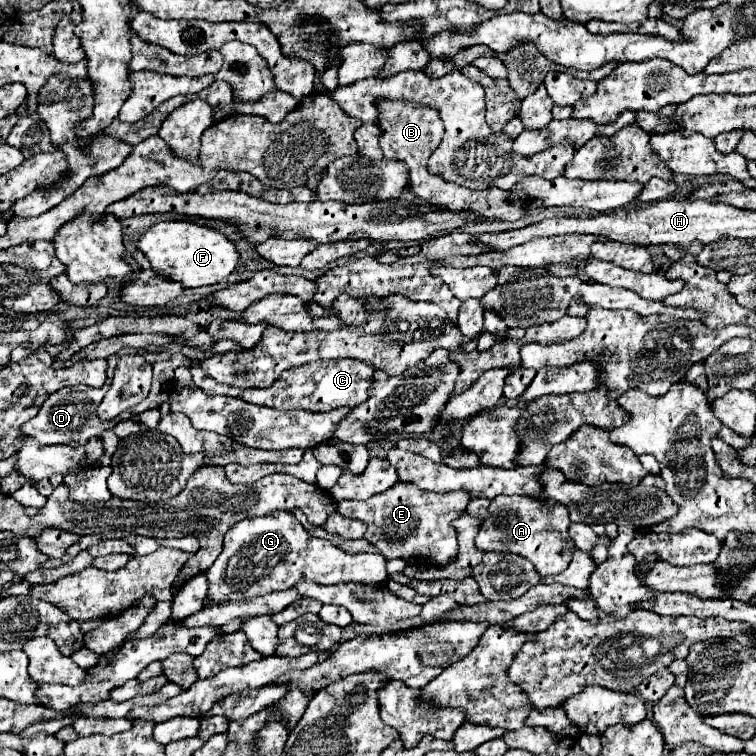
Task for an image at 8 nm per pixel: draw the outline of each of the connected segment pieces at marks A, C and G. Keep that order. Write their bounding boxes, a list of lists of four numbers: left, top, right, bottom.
[[475,496,575,576],[229,360,375,412],[205,512,385,602]]

